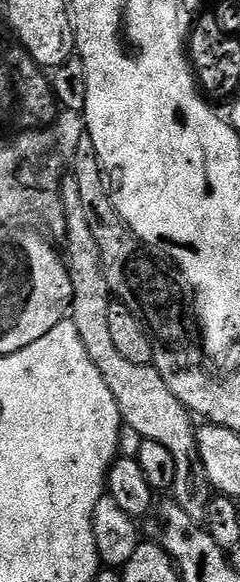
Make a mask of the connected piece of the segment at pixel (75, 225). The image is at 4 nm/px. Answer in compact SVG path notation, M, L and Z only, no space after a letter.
M68 173L60 181L60 206L64 211L64 247L70 281L74 285L70 318L78 329L78 337L82 337L82 345L86 345L86 353L90 353L90 361L98 365L98 373L102 373L102 381L110 385L110 393L114 393L114 401L120 410L123 426L128 427L140 439L158 441L158 445L166 445L174 457L174 485L170 492L171 498L178 506L186 509L190 517L197 521L203 520L206 505L214 494L200 466L198 441L196 440L197 424L192 412L187 411L170 393L166 381L151 365L134 365L134 361L126 361L118 349L114 349L114 340L110 334L108 310L113 300L108 294L106 279L102 273L102 259L98 253L98 244L90 233L90 224L86 222L86 212L82 210L82 196L78 190L75 175Z

